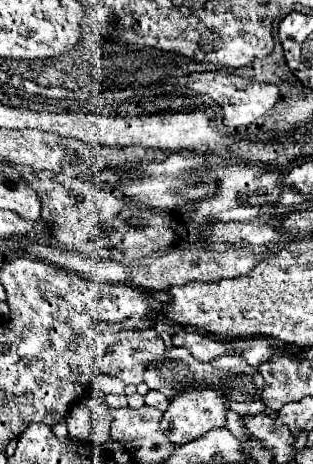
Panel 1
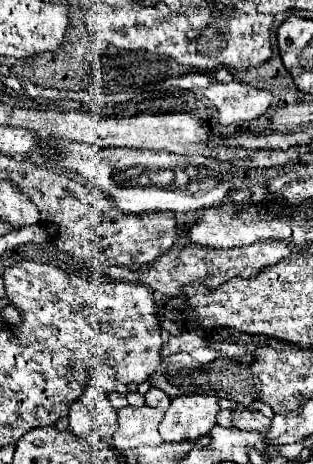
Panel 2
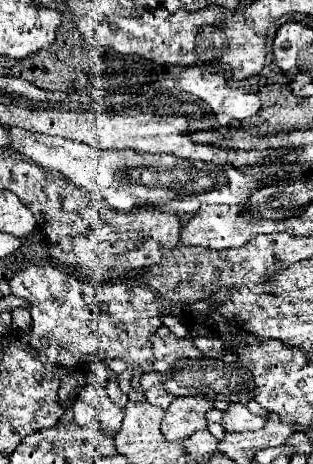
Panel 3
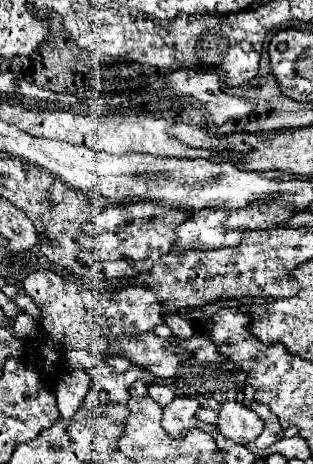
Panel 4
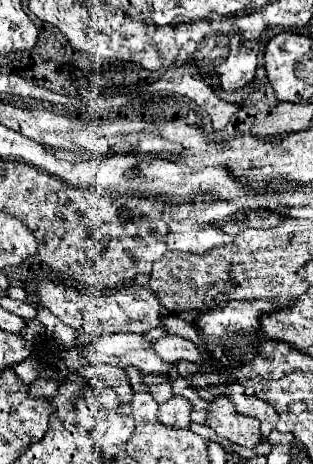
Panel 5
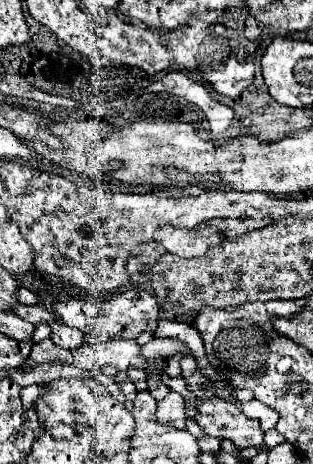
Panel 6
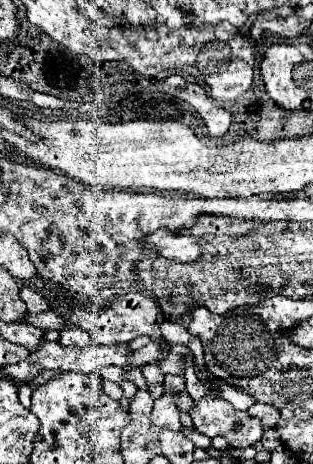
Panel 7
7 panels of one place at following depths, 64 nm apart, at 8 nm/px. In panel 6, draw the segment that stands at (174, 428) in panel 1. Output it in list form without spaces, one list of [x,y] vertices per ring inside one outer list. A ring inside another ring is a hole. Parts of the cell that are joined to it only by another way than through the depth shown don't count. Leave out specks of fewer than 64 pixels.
[[[168,392],[164,400],[158,402],[156,410],[156,420],[160,424],[168,424],[174,428],[184,428],[186,426],[186,412],[184,412],[184,398],[176,392]]]

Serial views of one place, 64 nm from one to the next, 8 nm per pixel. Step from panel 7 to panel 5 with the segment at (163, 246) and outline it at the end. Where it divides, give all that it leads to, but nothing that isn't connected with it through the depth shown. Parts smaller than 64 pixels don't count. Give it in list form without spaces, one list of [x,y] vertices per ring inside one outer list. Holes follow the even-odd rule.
[[[172,222],[168,226],[170,234],[166,238],[166,244],[170,250],[180,252],[194,252],[204,254],[212,248],[220,248],[224,244],[232,244],[234,236],[222,232],[218,226],[210,222],[192,224],[192,222]]]

